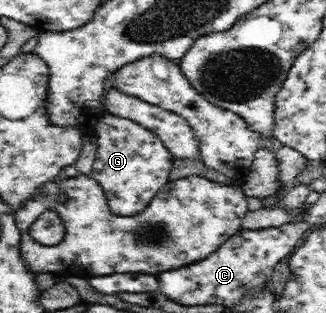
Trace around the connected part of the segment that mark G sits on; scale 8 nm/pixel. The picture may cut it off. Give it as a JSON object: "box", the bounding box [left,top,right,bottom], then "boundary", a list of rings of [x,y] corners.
{"box":[90,113,176,216],"boundary":[[[106,113],[96,123],[96,135],[98,148],[90,177],[93,177],[102,186],[113,214],[129,216],[140,213],[161,190],[161,187],[169,181],[170,171],[176,158],[170,154],[170,150],[164,146],[164,142],[154,134],[154,131],[147,130],[146,127],[128,118]]]}

